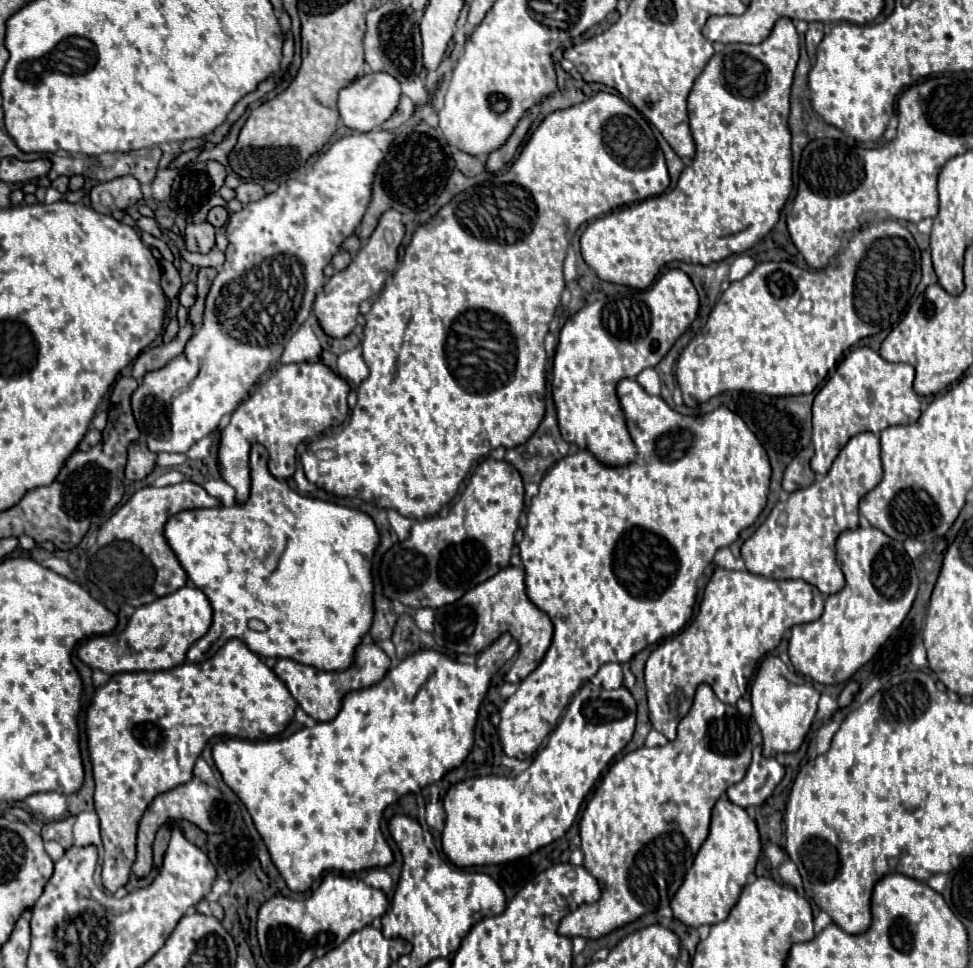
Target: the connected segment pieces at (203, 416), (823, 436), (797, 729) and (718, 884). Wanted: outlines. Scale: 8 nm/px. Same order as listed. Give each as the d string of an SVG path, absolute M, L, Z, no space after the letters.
M368 131L338 139L326 153L312 159L309 169L293 171L287 181L260 201L248 203L242 211L232 213L226 223L228 249L222 271L212 281L206 297L202 327L190 337L182 357L172 359L164 369L148 373L142 385L132 395L132 411L148 449L154 453L186 453L196 441L218 429L220 419L232 413L252 391L256 381L280 359L286 341L308 319L312 303L324 287L324 267L338 253L344 239L354 235L362 215L370 203L370 187L376 167L384 159L392 133Z
M856 347L852 349L836 367L834 375L826 381L826 385L816 393L816 399L812 404L812 443L814 443L814 457L810 461L812 471L818 477L824 477L828 473L828 465L836 459L836 453L856 435L860 433L882 433L886 427L892 425L910 425L920 419L920 401L918 395L912 389L914 383L914 369L904 363L888 363L884 361L874 349L870 347Z
M768 655L756 673L756 679L750 687L752 715L764 735L764 755L774 757L776 753L794 753L804 743L806 733L810 731L812 719L816 715L820 693L814 689L812 681L792 671L780 657Z
M720 797L712 809L710 835L700 847L692 867L684 877L682 887L676 891L670 903L674 917L690 927L700 927L704 923L714 925L716 921L724 921L724 917L728 917L728 909L736 905L740 889L744 889L748 877L754 873L760 849L760 833L754 819L750 819L746 809L734 805L728 797Z

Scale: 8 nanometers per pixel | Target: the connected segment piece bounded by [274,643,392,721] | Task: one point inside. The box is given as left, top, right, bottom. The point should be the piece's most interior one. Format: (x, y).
(320, 694)

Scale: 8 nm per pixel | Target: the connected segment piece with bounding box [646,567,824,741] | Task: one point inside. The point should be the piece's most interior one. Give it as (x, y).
(743, 616)

